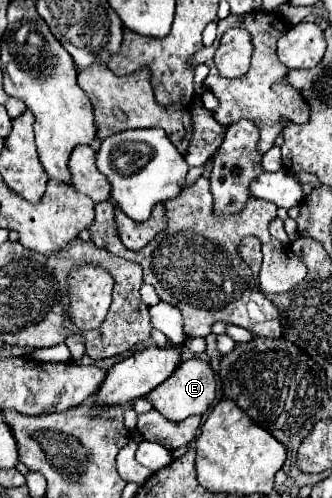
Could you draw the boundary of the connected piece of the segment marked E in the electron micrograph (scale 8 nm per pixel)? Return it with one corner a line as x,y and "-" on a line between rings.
191,358
191,360
181,362
177,370
171,374
171,378
167,378
163,384
151,390
147,398
153,402
153,408
157,408
165,418
179,422
179,420
185,420
187,416
203,416
209,410
211,402
215,400
215,390
217,390
215,374
209,362

